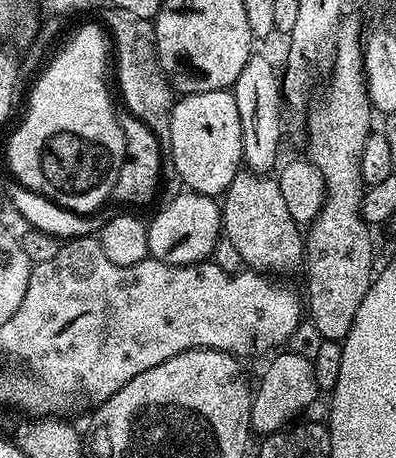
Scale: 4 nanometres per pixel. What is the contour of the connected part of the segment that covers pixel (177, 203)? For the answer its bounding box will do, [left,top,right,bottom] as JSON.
[147,190,222,267]

